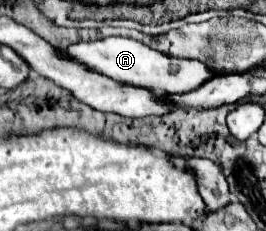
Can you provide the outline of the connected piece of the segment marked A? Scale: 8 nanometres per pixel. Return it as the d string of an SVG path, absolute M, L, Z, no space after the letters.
M101 38L91 42L77 42L69 46L67 50L61 50L63 54L69 54L71 58L79 60L87 68L101 72L103 76L109 76L115 82L125 82L131 86L145 86L147 90L157 90L165 94L181 94L197 90L197 86L205 84L209 78L219 76L215 70L209 70L205 62L197 62L191 58L173 58L165 52L153 50L151 46L131 40L131 38Z

